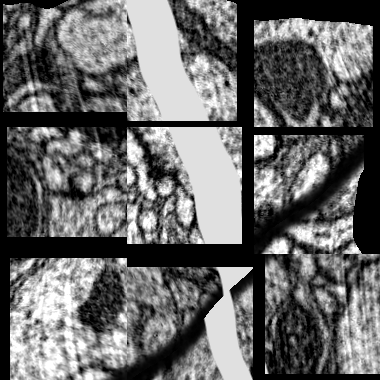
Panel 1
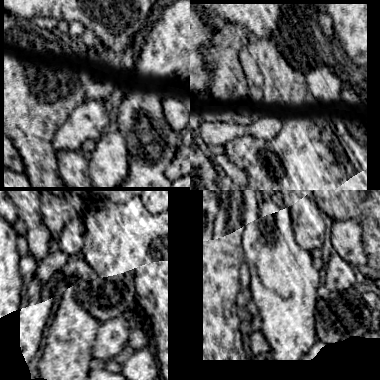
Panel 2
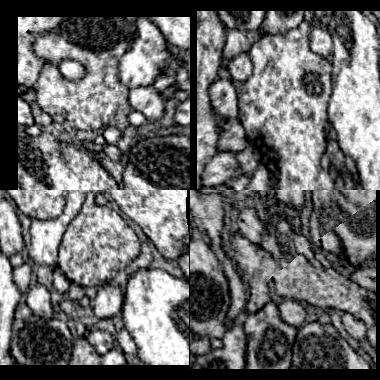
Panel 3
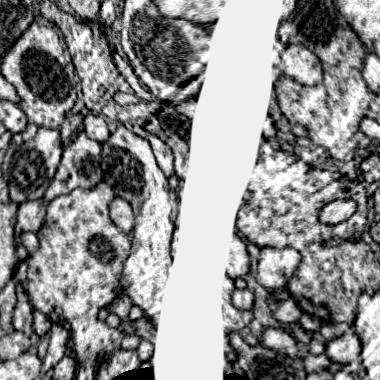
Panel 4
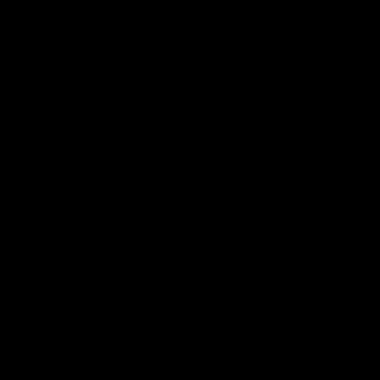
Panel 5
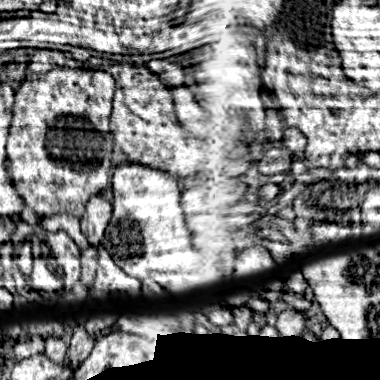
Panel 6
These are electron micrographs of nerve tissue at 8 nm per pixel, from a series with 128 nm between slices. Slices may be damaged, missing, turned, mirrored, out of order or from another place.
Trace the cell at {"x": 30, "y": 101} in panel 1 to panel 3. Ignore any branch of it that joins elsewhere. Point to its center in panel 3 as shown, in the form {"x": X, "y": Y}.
{"x": 141, "y": 64}

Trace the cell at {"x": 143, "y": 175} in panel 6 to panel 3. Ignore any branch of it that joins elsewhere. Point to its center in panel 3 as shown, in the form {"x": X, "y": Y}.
{"x": 356, "y": 69}

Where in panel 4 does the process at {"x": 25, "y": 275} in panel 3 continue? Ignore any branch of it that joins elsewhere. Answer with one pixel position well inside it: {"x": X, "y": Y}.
{"x": 244, "y": 300}

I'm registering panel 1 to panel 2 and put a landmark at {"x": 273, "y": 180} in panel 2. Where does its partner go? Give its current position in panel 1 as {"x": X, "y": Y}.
{"x": 117, "y": 298}

